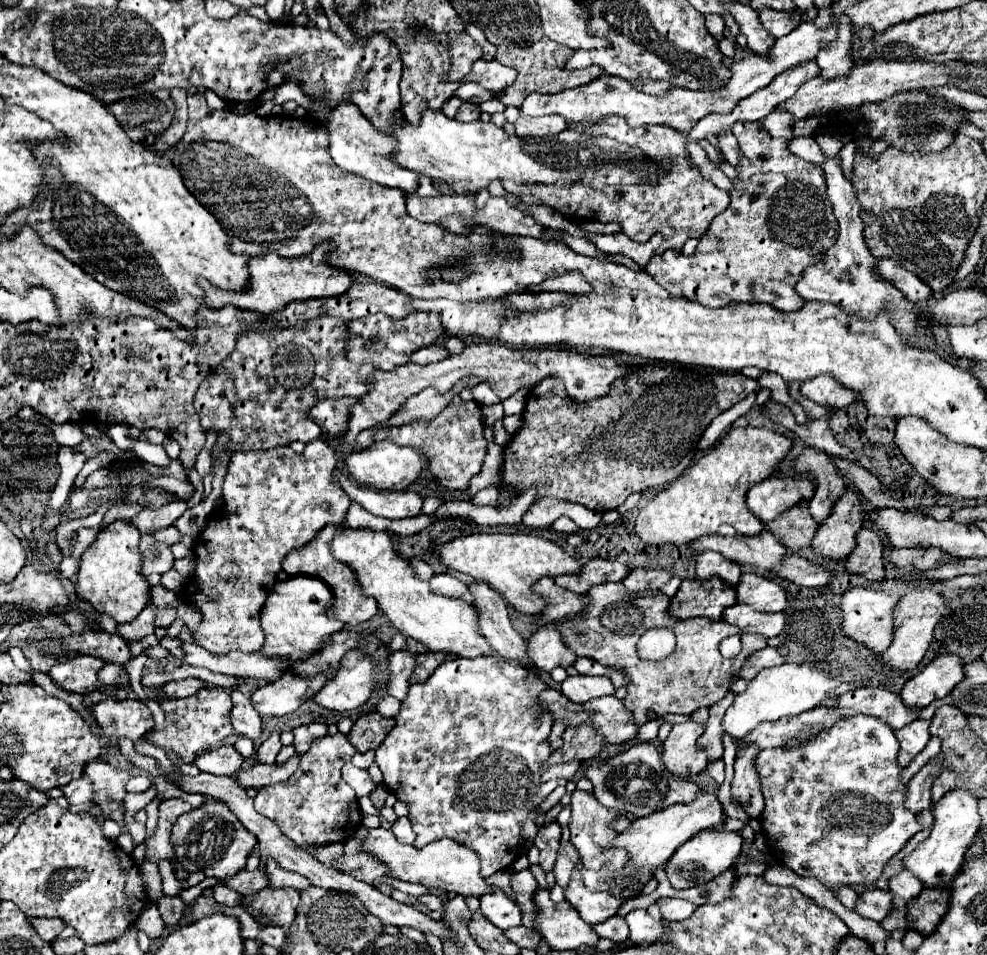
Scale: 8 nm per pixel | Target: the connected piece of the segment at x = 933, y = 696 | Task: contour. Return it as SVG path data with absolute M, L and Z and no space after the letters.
M943 654L925 666L915 678L911 678L899 692L905 706L925 708L933 700L945 698L953 686L963 680L963 662L957 656Z

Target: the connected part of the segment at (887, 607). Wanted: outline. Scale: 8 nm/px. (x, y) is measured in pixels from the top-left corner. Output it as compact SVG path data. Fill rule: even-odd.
M853 588L841 598L841 630L847 638L863 644L865 648L881 654L893 638L893 608L897 598L889 592L875 592L871 588Z

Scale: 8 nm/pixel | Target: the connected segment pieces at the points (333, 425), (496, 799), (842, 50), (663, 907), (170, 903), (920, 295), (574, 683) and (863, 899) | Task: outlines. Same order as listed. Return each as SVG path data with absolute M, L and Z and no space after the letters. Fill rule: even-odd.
M337 398L337 400L323 400L311 408L311 416L317 420L321 428L325 428L331 440L337 440L347 428L347 412L355 404L355 398Z
M455 658L455 660L447 660L435 670L435 674L431 674L431 678L427 682L411 684L411 688L407 692L407 698L401 700L401 708L399 708L399 714L395 716L393 730L387 734L383 744L375 750L375 762L377 762L377 766L383 772L385 784L389 786L389 790L399 800L409 804L409 820L411 820L413 832L417 836L413 844L417 848L423 848L429 842L435 842L435 840L441 840L441 838L451 838L451 840L455 840L455 842L459 842L459 844L463 844L463 846L467 846L467 848L471 848L471 850L475 850L479 854L483 878L489 878L491 874L509 868L517 860L517 844L519 844L519 838L521 838L521 824L525 820L529 820L529 818L535 818L535 816L551 810L555 804L559 804L561 796L565 794L565 790L555 790L535 812L529 812L529 802L531 802L533 794L537 792L537 788L541 784L539 766L541 766L543 760L547 760L551 756L551 748L547 744L547 736L551 732L553 718L547 714L547 706L537 706L539 692L543 692L547 688L547 684L539 682L535 676L529 676L525 680L525 676L527 676L527 670L523 670L513 660L503 660L503 658ZM537 708L541 708L541 714L543 714L541 720L539 720L539 726L535 726L537 712L539 712Z
M839 18L839 38L823 46L823 50L819 50L817 54L817 64L821 68L819 76L837 78L847 74L853 66L849 48L851 48L851 24L847 22L847 18Z
M659 898L657 906L665 920L685 920L695 910L695 906L691 902L679 900L679 898Z
M161 896L155 906L161 912L161 918L167 926L177 926L185 916L185 902L179 896Z
M881 258L877 270L885 280L889 280L893 286L897 286L911 302L925 302L925 300L933 298L933 290L927 284L923 284L915 274L897 266L893 260Z
M573 676L561 686L561 692L575 704L585 704L593 698L615 694L615 686L605 676Z
M869 888L863 894L859 894L857 902L855 902L855 912L861 914L867 920L875 920L881 922L889 910L891 910L891 892L889 890L877 890L877 888Z

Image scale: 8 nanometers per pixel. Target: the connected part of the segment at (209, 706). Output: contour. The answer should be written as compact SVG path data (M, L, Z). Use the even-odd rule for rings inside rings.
M213 688L213 690L199 690L195 696L185 698L185 700L173 700L165 698L159 700L159 706L165 714L165 726L161 730L151 730L149 742L153 746L163 748L165 752L177 754L177 758L185 764L195 762L195 758L215 746L219 746L221 740L225 740L233 728L229 722L229 712L231 712L231 696L223 688ZM187 718L195 726L187 726Z

